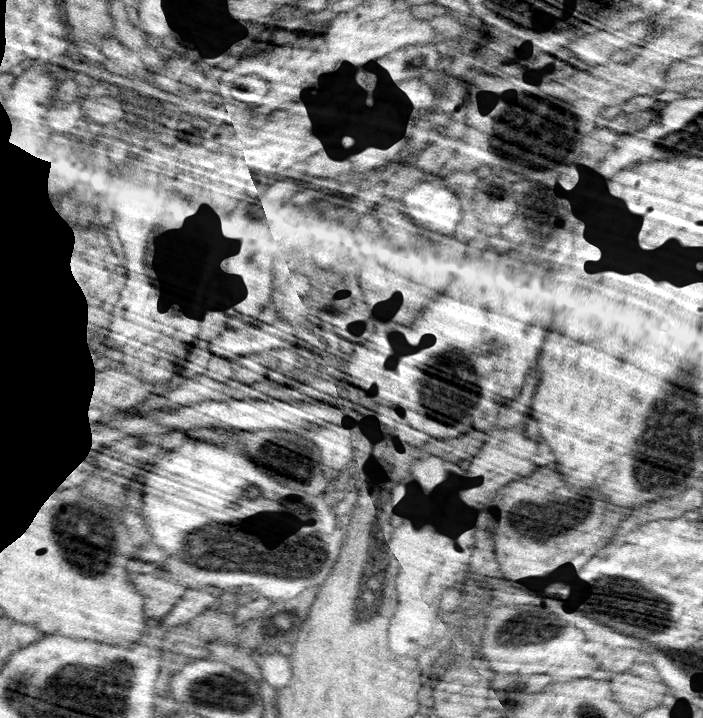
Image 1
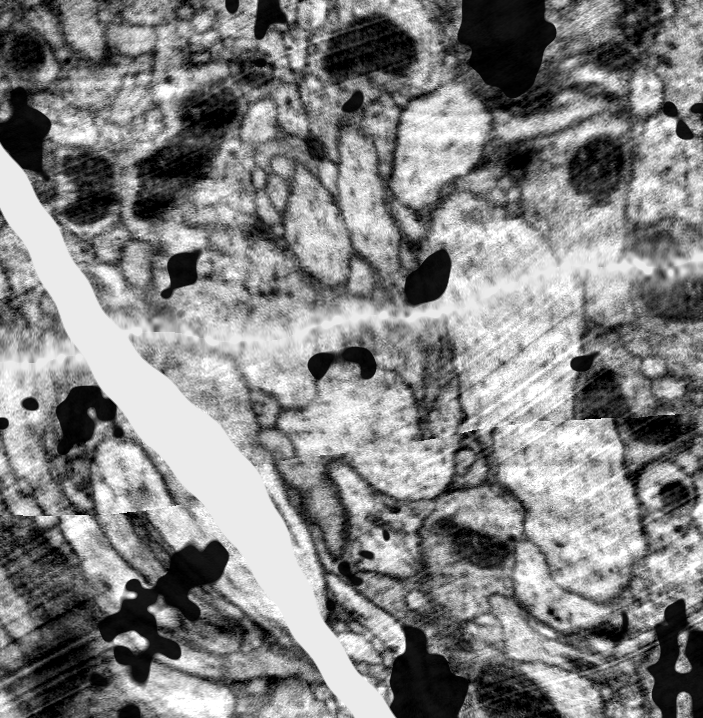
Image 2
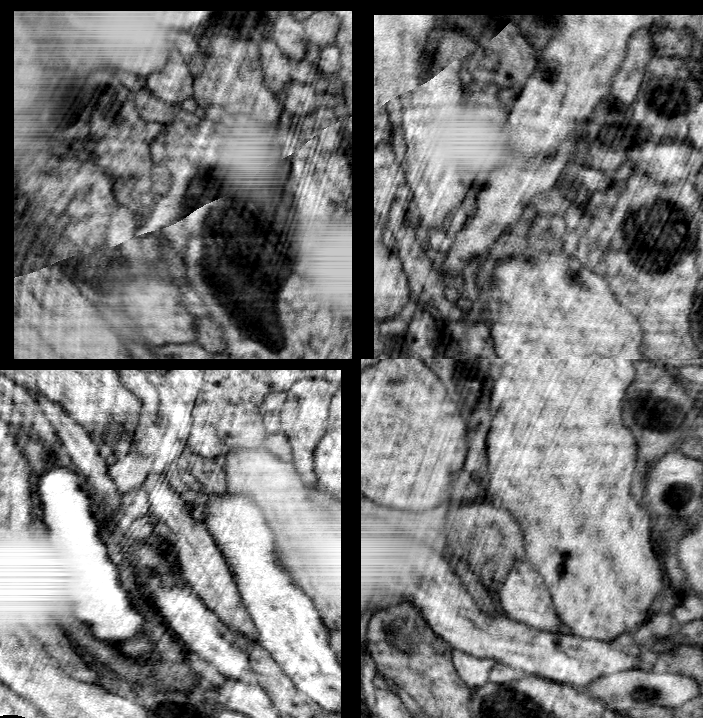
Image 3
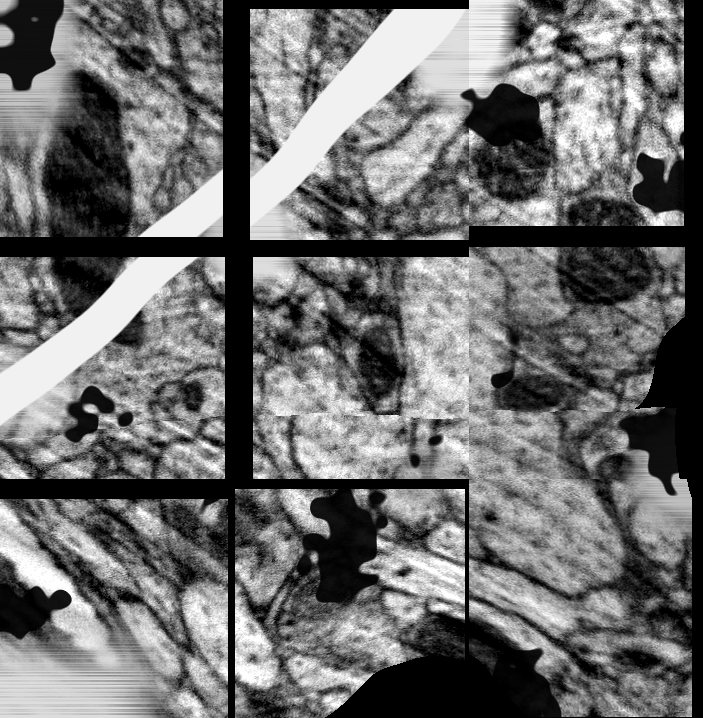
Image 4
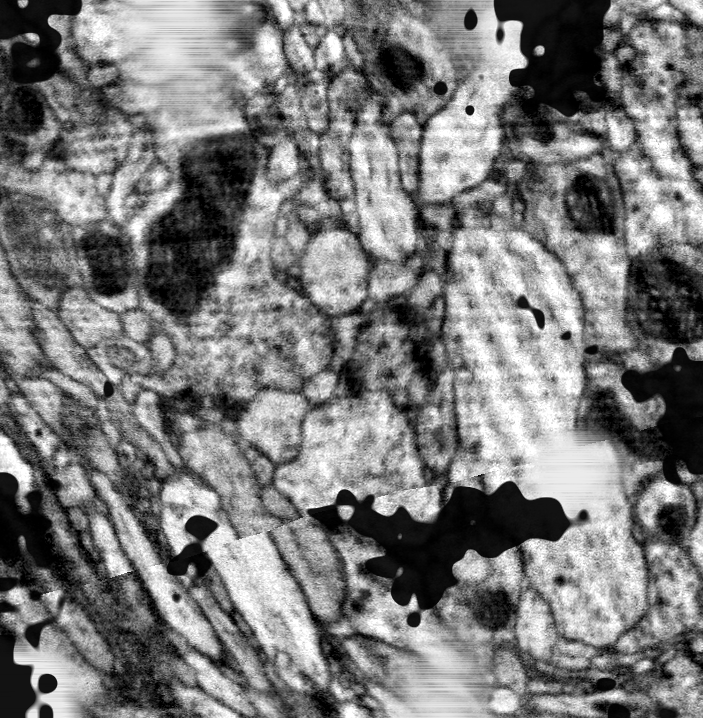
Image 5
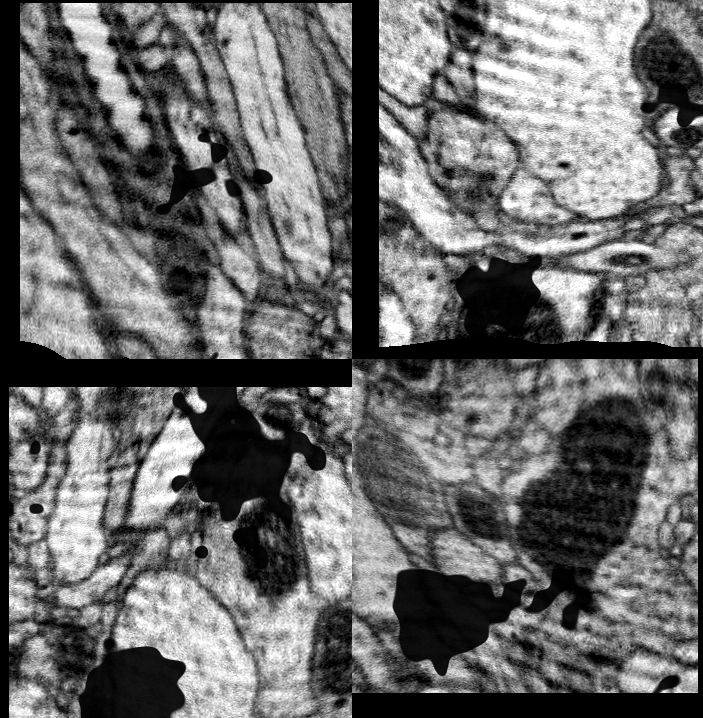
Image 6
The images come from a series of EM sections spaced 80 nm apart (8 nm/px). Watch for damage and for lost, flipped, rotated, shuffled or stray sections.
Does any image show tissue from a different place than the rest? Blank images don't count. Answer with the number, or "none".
1

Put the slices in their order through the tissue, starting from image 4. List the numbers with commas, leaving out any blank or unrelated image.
4, 3, 6, 5, 2

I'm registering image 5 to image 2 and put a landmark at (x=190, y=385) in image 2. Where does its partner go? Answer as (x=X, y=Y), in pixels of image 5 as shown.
(x=196, y=442)

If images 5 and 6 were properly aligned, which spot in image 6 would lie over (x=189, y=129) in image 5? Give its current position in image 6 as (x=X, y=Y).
(x=574, y=394)

